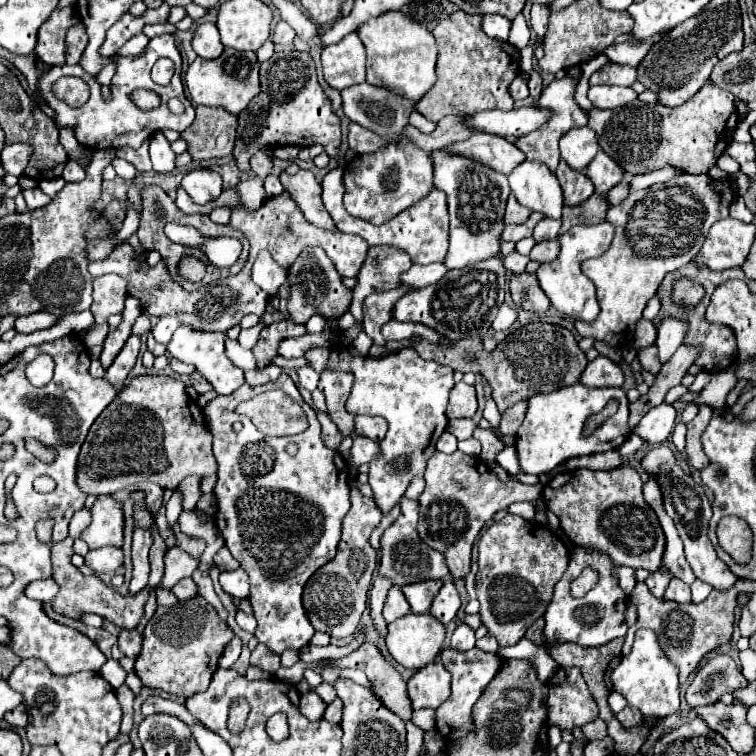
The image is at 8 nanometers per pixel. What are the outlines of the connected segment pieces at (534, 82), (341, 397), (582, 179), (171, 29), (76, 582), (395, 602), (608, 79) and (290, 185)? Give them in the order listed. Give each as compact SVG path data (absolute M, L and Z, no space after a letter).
M529 69L529 73L531 73L531 81L529 81L529 91L531 91L531 97L539 97L541 95L541 91L543 91L543 81L541 81L541 75L537 73L537 71L533 71L533 69Z
M323 371L321 381L319 381L319 391L327 397L327 413L331 421L339 427L339 431L349 437L351 435L351 425L355 423L355 415L347 413L345 401L349 397L353 385L351 373L341 373L341 371Z
M559 161L555 175L561 183L565 205L581 205L593 195L593 183L587 179L587 175L581 171L573 171L565 161Z
M145 25L143 33L151 39L151 37L157 37L163 33L175 33L175 25Z
M67 537L67 539L51 545L51 563L53 563L53 575L51 575L51 579L55 579L55 583L59 585L59 593L55 595L55 601L51 601L53 611L61 613L65 617L71 617L71 619L81 619L85 613L97 613L103 619L107 619L107 621L111 621L115 625L121 625L123 629L137 627L139 619L143 617L143 605L147 601L147 593L151 589L147 587L147 589L143 589L137 595L123 597L113 587L109 587L107 583L103 583L99 577L85 577L71 563L71 557L73 557L73 539L71 537Z
M393 585L389 589L389 595L387 595L387 601L385 601L385 609L383 609L383 617L387 623L393 623L395 619L403 617L409 613L409 603L401 591L399 585Z
M607 63L599 71L595 71L589 79L591 85L627 85L631 87L637 81L637 71L627 65Z
M299 169L299 173L295 173L295 175L287 175L285 171L281 171L279 179L283 181L283 187L291 193L291 197L295 197L297 205L301 207L301 211L309 223L313 223L321 229L335 231L335 223L329 217L329 213L321 201L321 185L311 171Z

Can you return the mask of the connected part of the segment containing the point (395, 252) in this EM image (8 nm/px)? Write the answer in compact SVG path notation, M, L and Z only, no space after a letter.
M371 247L367 251L367 257L361 265L361 271L357 273L357 285L351 289L351 305L349 311L355 317L353 327L345 331L345 345L351 345L351 341L363 331L363 301L367 295L375 291L389 291L401 284L400 276L411 267L411 257L407 251L395 249L395 247Z

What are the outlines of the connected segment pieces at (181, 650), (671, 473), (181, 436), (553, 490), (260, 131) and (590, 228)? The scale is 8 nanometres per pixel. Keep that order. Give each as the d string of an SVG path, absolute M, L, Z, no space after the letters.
M193 597L173 607L157 607L143 631L141 653L135 659L135 673L145 687L163 689L177 697L193 697L207 689L219 667L225 645L233 639L233 631L225 625L215 609L203 599Z
M661 443L659 447L655 449L649 449L645 453L645 457L641 459L641 467L647 475L653 475L657 481L659 481L659 487L663 489L663 505L665 505L665 511L669 513L669 517L675 521L675 527L679 531L679 537L683 539L683 545L685 545L685 555L687 555L687 561L695 573L697 579L705 581L705 583L711 583L713 589L729 589L731 585L735 585L737 577L727 569L727 565L717 557L709 537L707 537L707 527L709 527L709 519L711 519L711 503L705 495L705 489L703 485L697 485L693 481L693 477L683 471L673 455L673 451L669 449L667 443Z
M135 377L117 397L107 405L107 409L99 415L95 425L91 425L87 439L81 447L77 459L77 485L83 493L101 495L115 493L129 485L141 481L153 481L163 489L175 489L189 475L215 475L217 461L211 451L211 433L205 427L205 419L201 409L195 405L185 393L185 383L173 377Z
M621 465L613 471L575 469L555 475L543 487L543 501L559 517L561 529L573 545L607 553L615 565L655 571L665 551L663 529L643 499L643 481L635 469Z
M277 49L271 59L261 63L261 93L251 101L251 105L239 113L237 141L233 157L239 163L239 169L249 171L249 159L259 151L261 145L323 145L325 153L337 159L339 167L345 167L345 159L339 157L341 147L341 121L331 109L329 97L323 93L315 63L307 51L297 49Z
M605 221L605 223L599 223L599 225L577 225L577 227L569 229L565 235L559 237L559 243L561 243L559 257L551 263L543 263L537 269L541 289L545 291L545 295L549 297L549 301L553 303L553 307L559 313L573 317L573 319L581 319L581 321L593 321L599 315L595 285L589 277L585 277L581 273L581 263L585 259L603 255L611 245L613 235L615 235L615 227Z

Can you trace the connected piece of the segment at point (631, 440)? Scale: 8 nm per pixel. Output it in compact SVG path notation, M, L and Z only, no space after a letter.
M631 433L627 441L619 447L619 452L622 456L630 455L637 452L644 444L644 441L634 433Z

